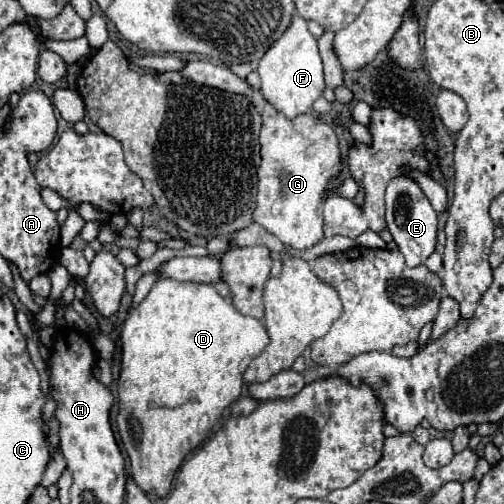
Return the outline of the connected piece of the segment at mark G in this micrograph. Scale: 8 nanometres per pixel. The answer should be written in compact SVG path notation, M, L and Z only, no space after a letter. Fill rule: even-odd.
M265 103L263 107L263 127L261 127L261 165L257 169L257 207L253 211L253 221L263 225L269 233L273 233L283 245L305 251L323 239L323 205L327 183L341 175L343 159L339 149L339 139L335 131L319 121L311 113L297 115L295 119L287 119L273 105Z

